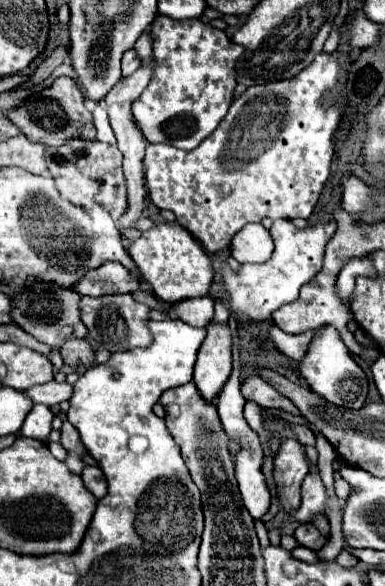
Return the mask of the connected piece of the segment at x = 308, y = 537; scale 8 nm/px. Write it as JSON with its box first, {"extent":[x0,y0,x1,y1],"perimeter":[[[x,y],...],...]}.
{"extent":[295,524,327,550],"perimeter":[[[301,524],[297,530],[295,530],[295,538],[301,546],[305,548],[311,548],[311,550],[319,550],[327,540],[315,530],[313,524]]]}

